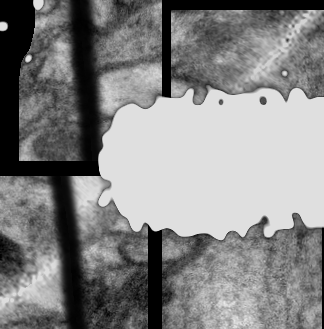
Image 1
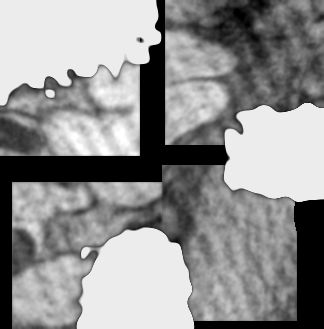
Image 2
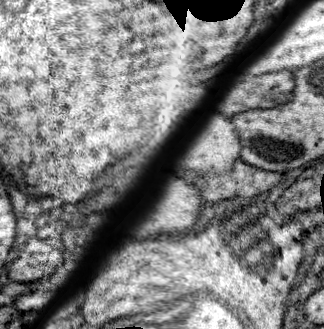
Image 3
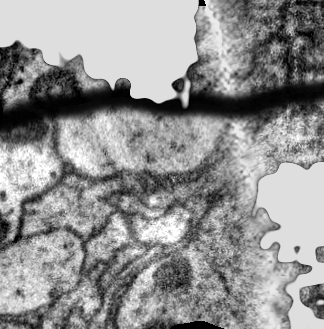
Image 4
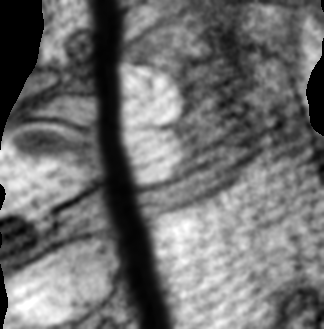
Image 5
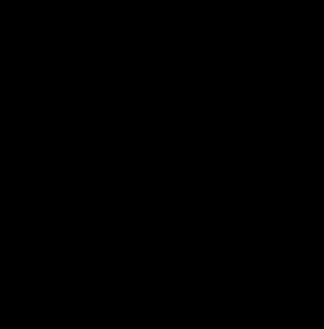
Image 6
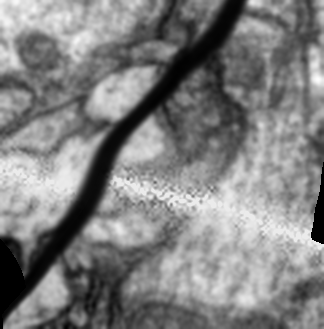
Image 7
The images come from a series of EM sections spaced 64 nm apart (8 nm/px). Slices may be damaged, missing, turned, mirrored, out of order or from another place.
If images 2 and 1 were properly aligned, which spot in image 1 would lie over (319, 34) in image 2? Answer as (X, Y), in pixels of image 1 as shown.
(314, 51)

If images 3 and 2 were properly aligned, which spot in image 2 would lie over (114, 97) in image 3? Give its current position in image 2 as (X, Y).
(216, 235)

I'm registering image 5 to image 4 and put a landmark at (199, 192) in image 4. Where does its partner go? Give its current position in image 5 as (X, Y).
(163, 200)

